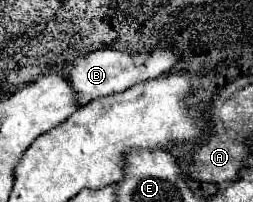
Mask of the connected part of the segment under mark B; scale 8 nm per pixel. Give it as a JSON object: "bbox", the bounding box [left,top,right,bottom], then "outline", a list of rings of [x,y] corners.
{"bbox":[63,49,179,105],"outline":[[[99,49],[89,55],[67,61],[63,69],[77,95],[75,97],[77,105],[87,105],[89,101],[95,101],[97,97],[123,93],[125,89],[129,89],[141,81],[159,77],[159,75],[167,73],[175,65],[175,61],[179,61],[177,51],[167,51],[167,49],[155,49],[153,53],[139,53],[139,55],[129,55],[129,53],[115,51],[115,49]]]}

